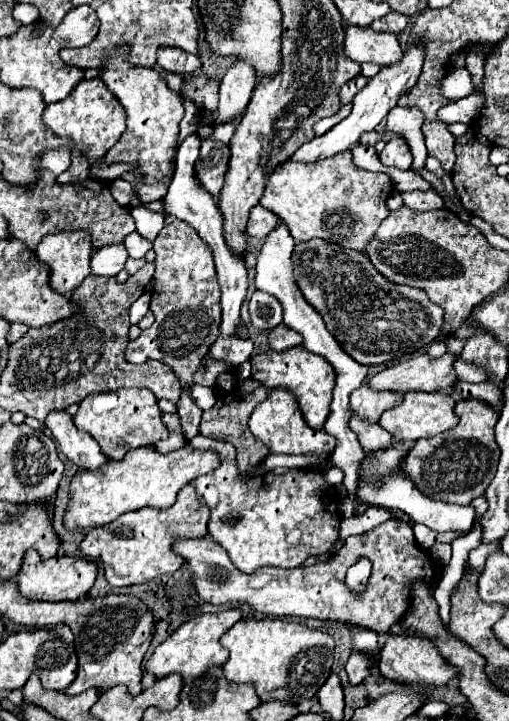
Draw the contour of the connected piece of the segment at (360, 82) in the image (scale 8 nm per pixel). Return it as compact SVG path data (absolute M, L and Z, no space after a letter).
M358 76L358 78L352 78L350 82L346 82L346 84L342 86L342 90L340 90L340 100L342 100L342 104L352 102L352 98L366 86L366 82L368 82L368 78L364 78L364 76Z

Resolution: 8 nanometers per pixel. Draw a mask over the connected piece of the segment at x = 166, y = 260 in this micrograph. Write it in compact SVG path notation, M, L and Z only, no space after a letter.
M168 218L160 236L154 240L154 288L150 310L156 320L148 330L132 340L126 346L126 360L132 364L142 364L146 360L160 360L168 364L180 380L182 394L176 402L182 430L186 440L192 440L198 434L202 410L190 396L190 388L194 386L194 372L202 364L202 358L208 354L210 346L216 342L220 334L220 288L216 282L216 268L212 250L208 244L196 234L192 226L178 218Z

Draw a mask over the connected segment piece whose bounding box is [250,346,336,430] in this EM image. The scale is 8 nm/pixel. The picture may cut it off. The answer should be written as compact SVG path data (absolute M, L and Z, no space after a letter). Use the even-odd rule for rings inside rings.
M294 346L286 352L262 352L250 358L252 362L252 378L262 382L266 388L288 388L298 404L300 410L306 418L306 422L316 428L322 430L328 414L330 414L330 402L332 402L332 388L336 384L336 374L334 368L318 354L308 352L304 346Z

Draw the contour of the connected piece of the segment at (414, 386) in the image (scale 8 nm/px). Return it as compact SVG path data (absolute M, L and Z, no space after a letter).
M450 352L440 358L428 354L413 356L368 378L368 384L374 390L394 390L402 394L410 390L448 392L458 382L458 374L452 366L456 360L458 356Z

